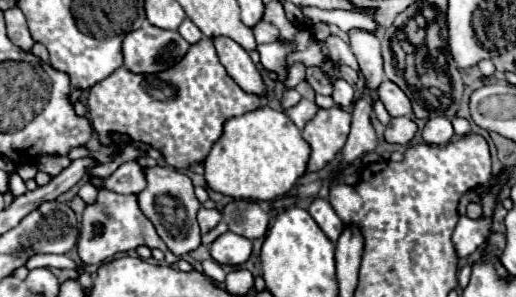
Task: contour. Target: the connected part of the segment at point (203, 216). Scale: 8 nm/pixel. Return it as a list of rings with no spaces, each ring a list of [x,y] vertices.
[[[201,208],[199,214],[197,214],[197,220],[199,220],[199,224],[201,224],[201,232],[205,234],[205,232],[213,230],[213,228],[223,220],[223,214],[221,214],[217,208],[211,208],[211,210]]]

